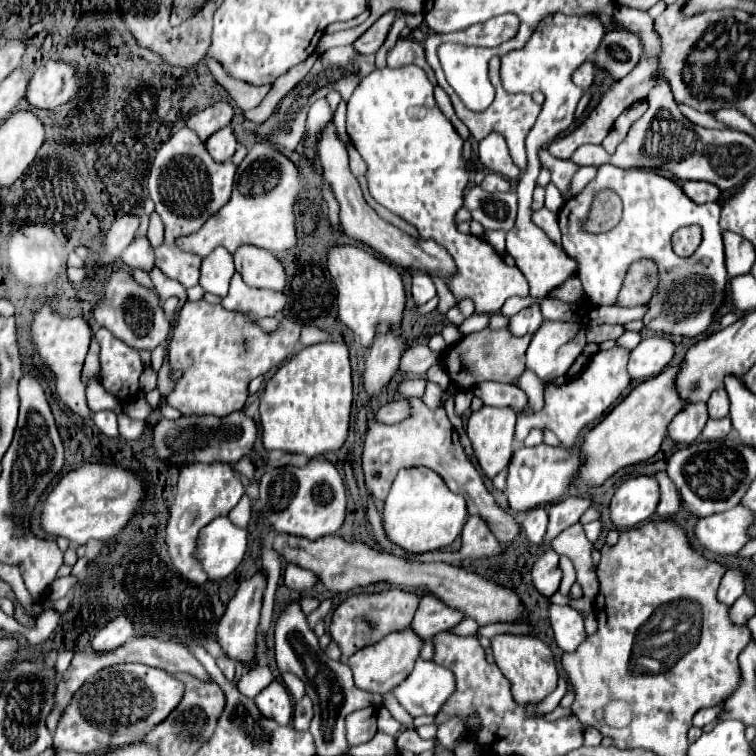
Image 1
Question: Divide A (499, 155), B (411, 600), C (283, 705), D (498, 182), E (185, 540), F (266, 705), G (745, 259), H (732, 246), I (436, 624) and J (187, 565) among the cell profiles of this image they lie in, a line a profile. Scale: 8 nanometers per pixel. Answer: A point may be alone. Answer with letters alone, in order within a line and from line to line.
A
B
C F
D
E J
G H
I

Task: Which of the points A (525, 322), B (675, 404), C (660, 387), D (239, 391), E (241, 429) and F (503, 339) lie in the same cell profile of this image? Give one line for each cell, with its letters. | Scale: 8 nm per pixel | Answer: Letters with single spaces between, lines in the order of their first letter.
A
B C
D
E
F

